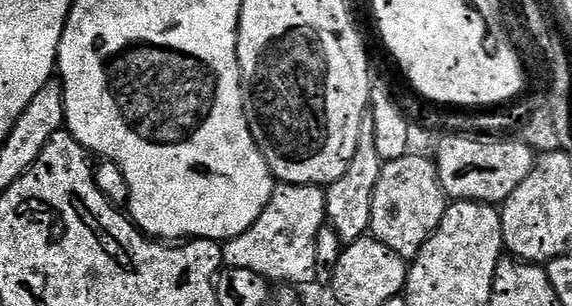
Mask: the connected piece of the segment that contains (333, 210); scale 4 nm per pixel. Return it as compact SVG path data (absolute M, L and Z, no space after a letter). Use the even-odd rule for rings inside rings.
M369 110L362 116L358 148L355 149L350 168L338 181L332 182L332 185L325 189L327 200L325 219L332 230L338 232L343 243L356 242L358 239L365 237L371 229L374 188L377 187L382 166L383 162L374 145L374 118Z

